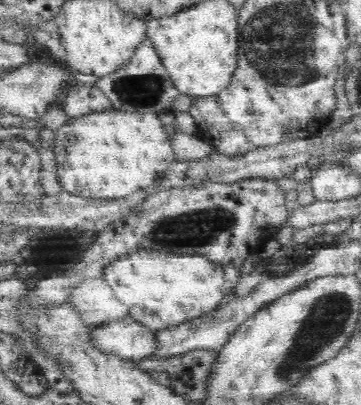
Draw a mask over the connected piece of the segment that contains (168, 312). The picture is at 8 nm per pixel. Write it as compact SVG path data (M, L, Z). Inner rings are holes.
M172 250L163 254L159 251L133 251L125 259L119 259L115 263L109 263L105 267L104 279L115 292L117 299L121 300L129 309L133 320L145 325L145 327L160 329L177 327L183 323L192 322L193 319L203 318L207 314L220 308L220 303L227 295L238 294L244 288L240 281L241 269L235 263L214 263L199 255L178 255Z

